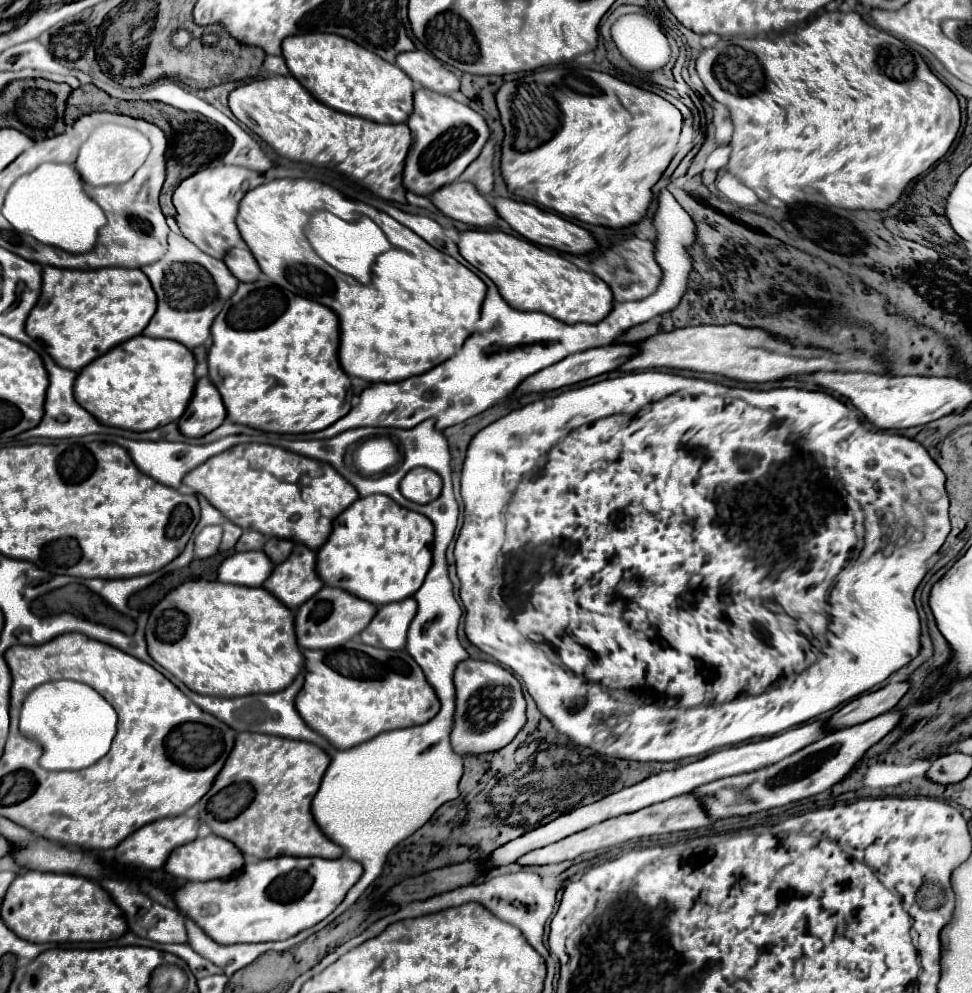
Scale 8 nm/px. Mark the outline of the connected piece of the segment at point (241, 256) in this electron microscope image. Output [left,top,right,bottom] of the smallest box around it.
[225,248,263,282]

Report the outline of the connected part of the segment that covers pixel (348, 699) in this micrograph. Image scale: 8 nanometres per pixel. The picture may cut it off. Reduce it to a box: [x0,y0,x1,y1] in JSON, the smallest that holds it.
[295,650,439,748]

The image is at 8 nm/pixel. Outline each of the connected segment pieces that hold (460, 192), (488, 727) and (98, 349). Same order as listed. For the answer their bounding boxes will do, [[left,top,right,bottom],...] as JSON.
[[431,182,499,228],[451,660,525,754],[27,268,157,370]]

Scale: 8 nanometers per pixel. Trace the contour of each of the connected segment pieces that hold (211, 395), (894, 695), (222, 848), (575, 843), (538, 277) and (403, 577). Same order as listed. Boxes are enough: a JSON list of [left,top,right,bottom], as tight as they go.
[[179,378,225,438],[829,680,913,728],[165,834,245,882],[517,794,715,866],[457,230,613,324],[319,494,433,606]]

